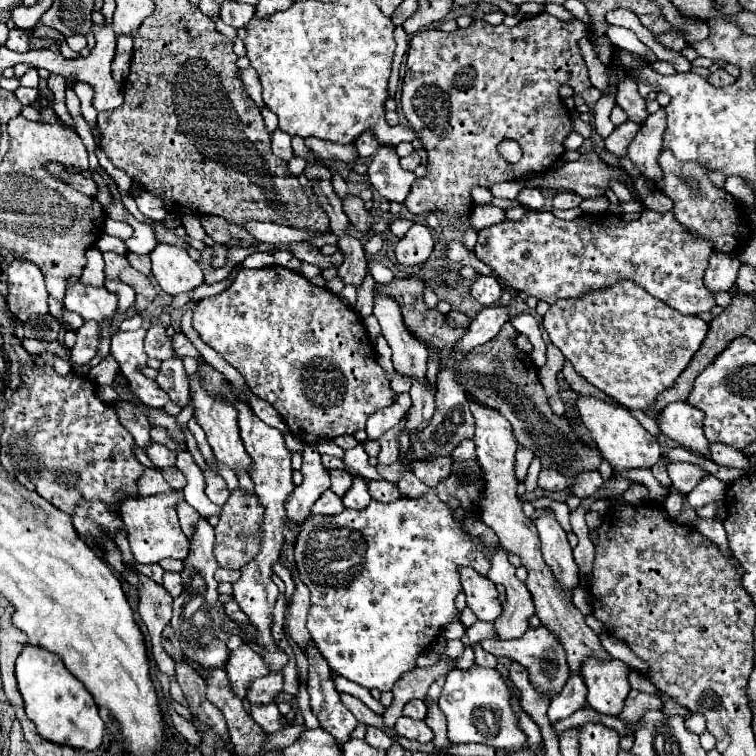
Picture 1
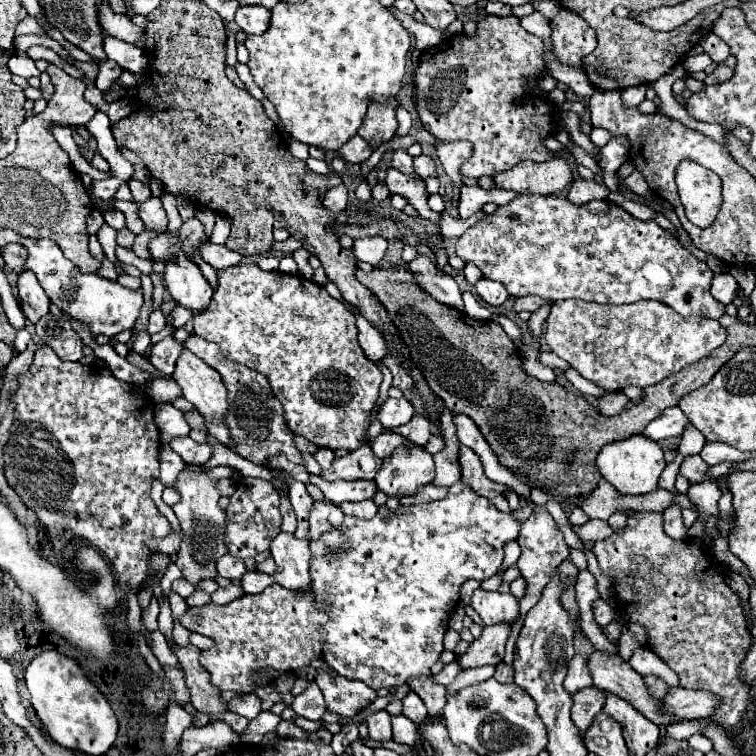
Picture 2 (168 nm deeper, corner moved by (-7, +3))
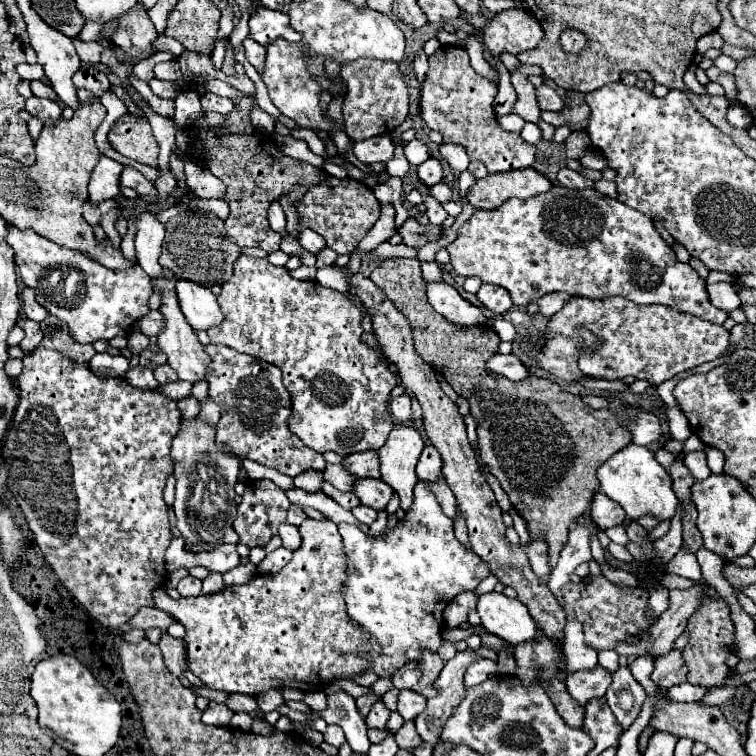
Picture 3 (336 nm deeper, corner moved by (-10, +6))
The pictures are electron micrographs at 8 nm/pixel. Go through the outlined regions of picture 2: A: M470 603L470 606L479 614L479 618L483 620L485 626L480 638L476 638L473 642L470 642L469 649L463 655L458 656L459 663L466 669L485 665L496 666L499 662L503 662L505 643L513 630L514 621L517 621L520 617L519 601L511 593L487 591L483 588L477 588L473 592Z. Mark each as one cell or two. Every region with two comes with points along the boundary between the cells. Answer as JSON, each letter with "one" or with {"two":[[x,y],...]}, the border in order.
{"A":{"two":[[513,623],[499,622],[485,625]]}}

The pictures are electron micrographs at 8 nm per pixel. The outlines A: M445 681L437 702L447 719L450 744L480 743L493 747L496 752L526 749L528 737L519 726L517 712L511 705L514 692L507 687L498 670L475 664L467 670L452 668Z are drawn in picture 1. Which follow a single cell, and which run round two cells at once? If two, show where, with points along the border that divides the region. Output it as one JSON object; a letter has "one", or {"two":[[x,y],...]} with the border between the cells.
{"A":"one"}

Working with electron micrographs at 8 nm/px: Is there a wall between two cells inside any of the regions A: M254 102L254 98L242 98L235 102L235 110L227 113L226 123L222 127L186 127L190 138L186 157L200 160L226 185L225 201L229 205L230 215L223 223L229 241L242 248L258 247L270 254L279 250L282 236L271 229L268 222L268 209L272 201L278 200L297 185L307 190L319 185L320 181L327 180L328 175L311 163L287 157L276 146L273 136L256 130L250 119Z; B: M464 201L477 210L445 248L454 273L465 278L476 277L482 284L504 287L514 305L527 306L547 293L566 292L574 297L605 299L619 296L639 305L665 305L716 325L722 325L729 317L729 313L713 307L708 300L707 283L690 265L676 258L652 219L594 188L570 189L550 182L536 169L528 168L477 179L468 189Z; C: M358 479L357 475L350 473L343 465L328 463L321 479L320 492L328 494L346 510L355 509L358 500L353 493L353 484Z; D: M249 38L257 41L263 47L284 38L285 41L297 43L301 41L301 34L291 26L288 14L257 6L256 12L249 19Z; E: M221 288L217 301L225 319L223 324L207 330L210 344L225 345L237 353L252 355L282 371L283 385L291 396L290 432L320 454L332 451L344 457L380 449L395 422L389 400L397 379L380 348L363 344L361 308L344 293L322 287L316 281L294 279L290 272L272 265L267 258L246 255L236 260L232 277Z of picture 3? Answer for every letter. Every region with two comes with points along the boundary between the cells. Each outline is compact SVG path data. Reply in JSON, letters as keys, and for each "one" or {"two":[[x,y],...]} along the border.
{"A":"one","B":{"two":[[554,183],[550,188],[534,196],[523,199],[513,197],[496,208],[477,210]]},"C":{"two":[[322,479],[327,480],[341,491],[352,492]]},"D":"one","E":"one"}

